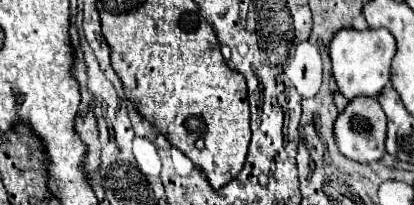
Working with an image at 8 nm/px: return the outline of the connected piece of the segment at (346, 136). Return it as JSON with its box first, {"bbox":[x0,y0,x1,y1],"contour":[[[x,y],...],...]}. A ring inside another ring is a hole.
{"bbox":[336,97,386,163],"contour":[[[356,97],[336,119],[336,141],[340,151],[358,163],[372,163],[384,157],[384,141],[386,141],[386,115],[380,103],[374,97]]]}

